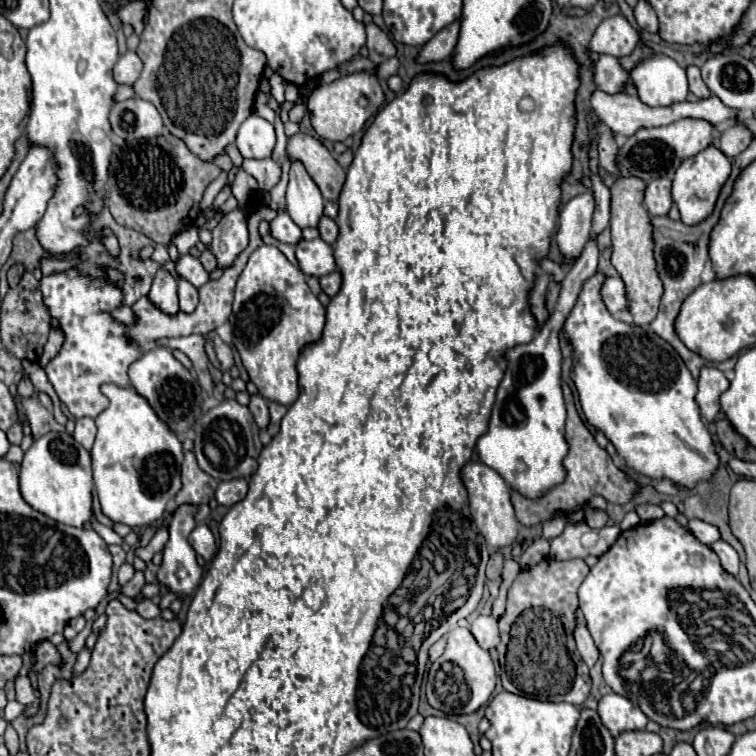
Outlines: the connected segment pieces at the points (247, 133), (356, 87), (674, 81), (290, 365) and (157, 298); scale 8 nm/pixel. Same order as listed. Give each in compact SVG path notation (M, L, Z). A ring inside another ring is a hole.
M258 114L248 116L236 138L236 146L244 158L268 158L276 144L274 126Z
M354 72L354 74L340 76L332 84L318 84L308 98L308 110L310 110L312 126L318 132L318 136L328 138L332 142L338 142L338 140L342 142L348 136L362 130L364 124L378 112L382 102L384 102L384 92L382 92L378 76L374 72ZM362 94L368 96L368 100L370 100L368 108L362 108L358 104L358 98Z
M664 54L642 58L632 68L630 82L636 86L638 98L648 106L670 106L684 102L688 96L684 68Z
M262 244L250 254L238 278L230 324L234 328L234 346L258 392L270 402L290 406L300 392L296 374L300 350L304 344L316 342L326 324L326 310L310 292L306 274L276 246Z
M160 268L154 276L148 298L152 302L156 302L156 306L160 306L160 310L168 310L168 314L176 314L176 310L180 310L176 288L178 288L176 276L172 276L166 268Z

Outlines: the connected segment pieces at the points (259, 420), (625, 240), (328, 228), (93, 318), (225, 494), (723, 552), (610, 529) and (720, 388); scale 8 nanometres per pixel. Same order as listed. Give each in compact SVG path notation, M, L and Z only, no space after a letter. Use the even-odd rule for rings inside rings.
M252 394L248 408L250 408L258 428L266 430L266 426L268 426L268 404L266 404L266 400L260 394Z
M618 178L612 190L612 210L610 210L610 230L612 230L612 266L618 270L626 286L626 310L632 314L634 324L650 324L656 318L660 304L662 282L656 274L656 262L652 258L652 224L650 214L644 210L644 182L640 178Z
M322 216L322 218L320 218L320 222L318 222L318 230L320 230L320 238L322 238L324 242L334 244L338 230L336 230L336 222L334 222L332 218Z
M76 268L42 276L40 290L50 316L60 322L66 338L60 352L46 366L48 380L74 418L96 418L108 406L108 398L104 398L100 386L106 382L122 388L130 386L128 366L142 356L142 350L126 336L126 326L110 314L122 306L124 294L108 280L90 278Z
M244 478L226 480L226 482L218 484L218 488L216 488L216 500L222 506L234 506L236 502L240 502L240 498L244 498L246 492L248 492L248 482Z
M720 540L720 542L714 542L714 544L710 544L710 548L720 556L720 560L722 560L722 566L724 566L724 570L726 572L730 572L730 574L738 574L738 564L740 564L740 560L738 560L738 554L736 554L736 550L730 546L730 544L726 544L724 540Z
M570 520L566 522L566 528L560 536L556 536L550 544L550 558L556 558L556 560L572 560L572 558L586 558L588 554L592 556L602 556L614 542L616 538L620 536L620 526L612 524L612 526L604 526L604 528L590 528L586 522L576 522L572 524Z
M704 368L698 378L698 394L696 404L706 422L714 422L720 412L720 394L728 388L726 376L718 368Z

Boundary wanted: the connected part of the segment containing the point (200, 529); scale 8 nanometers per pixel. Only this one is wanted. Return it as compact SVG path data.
M198 524L192 530L192 534L190 534L190 546L204 560L210 560L214 556L214 552L216 552L216 540L214 540L214 534L210 532L210 528L206 524Z

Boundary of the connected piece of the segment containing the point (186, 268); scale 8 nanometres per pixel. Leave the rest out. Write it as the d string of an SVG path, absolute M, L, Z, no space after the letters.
M192 254L180 256L180 260L176 264L176 272L178 272L178 276L186 278L188 282L192 282L196 288L204 286L210 280L210 274L204 270L202 262Z

